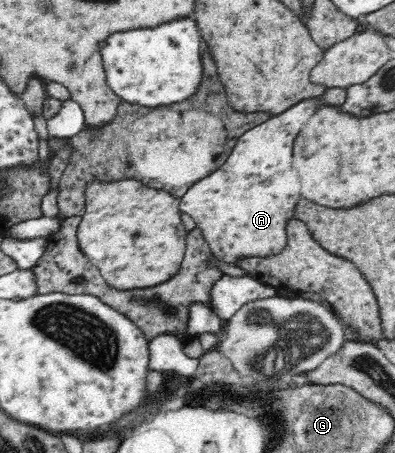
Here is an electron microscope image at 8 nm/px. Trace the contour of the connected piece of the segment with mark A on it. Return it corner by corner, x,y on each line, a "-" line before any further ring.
317,100
302,102
290,112
270,117
266,124
246,132
238,140
238,146
235,146
228,162
206,180
194,184
180,200
181,213
190,216
196,222
197,229
211,250
211,256
218,260
220,265
228,269
240,269
247,260
276,259
282,257
288,250
290,222
295,220
298,204
302,200
302,186
298,178
294,178
296,172
292,166
292,158
294,158
292,148
302,130
302,125
314,116
315,107
317,107

